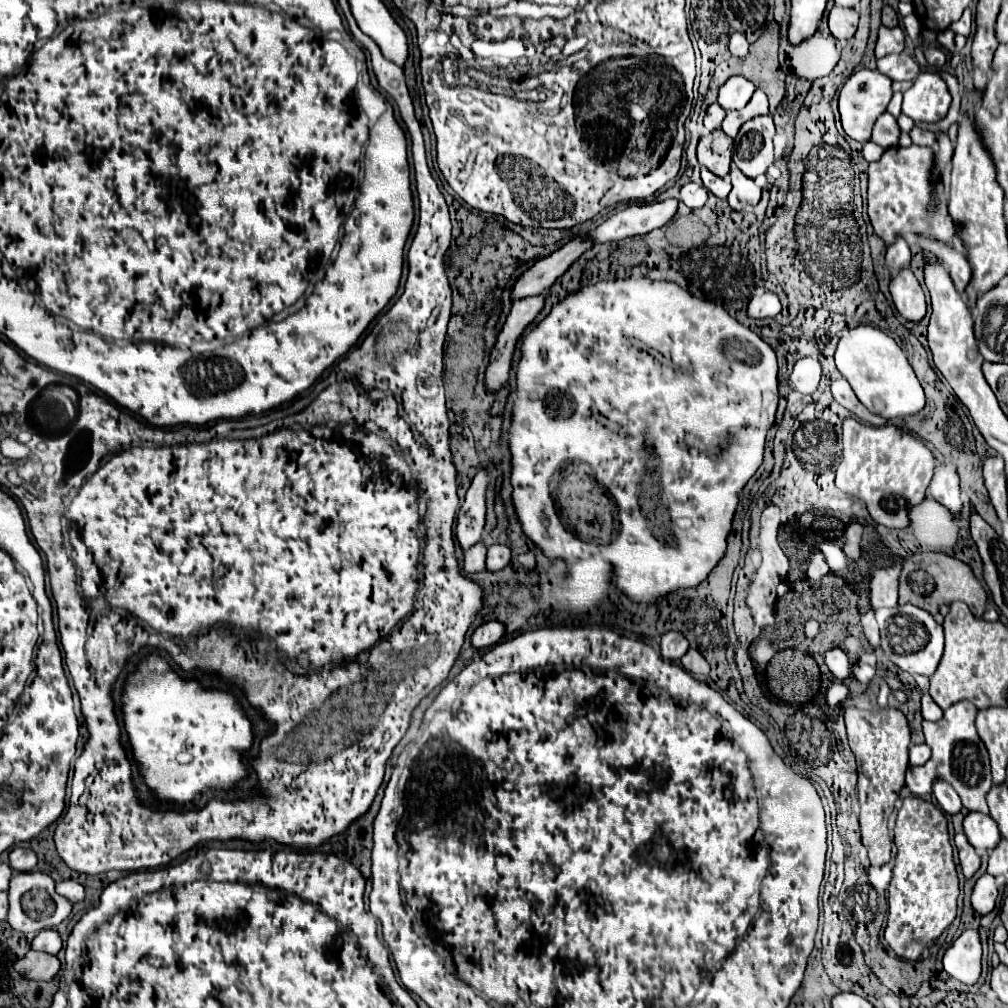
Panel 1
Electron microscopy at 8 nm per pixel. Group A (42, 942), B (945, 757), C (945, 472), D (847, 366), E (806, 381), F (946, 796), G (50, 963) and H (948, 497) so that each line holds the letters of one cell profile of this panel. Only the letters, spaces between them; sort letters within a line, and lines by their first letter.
A
B
C H
D
E
F
G

